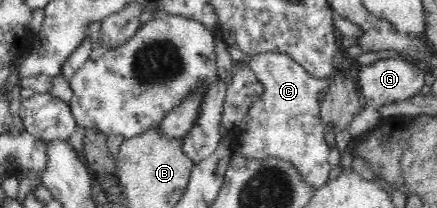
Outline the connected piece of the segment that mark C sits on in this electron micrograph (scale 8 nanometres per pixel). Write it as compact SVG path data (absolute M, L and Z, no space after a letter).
M269 52L255 54L249 60L236 61L236 64L245 64L253 72L255 78L262 84L263 92L249 105L249 110L243 121L233 130L234 142L231 151L235 155L242 156L247 160L265 160L276 158L281 162L290 164L298 174L300 180L317 191L329 182L329 172L339 165L340 154L334 146L329 149L323 139L325 132L324 124L320 115L321 94L326 94L331 86L332 77L315 78L297 64L290 56L283 53Z

